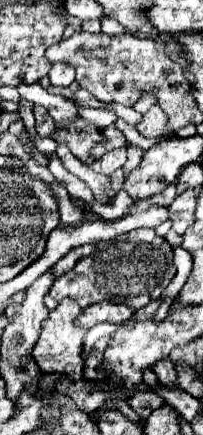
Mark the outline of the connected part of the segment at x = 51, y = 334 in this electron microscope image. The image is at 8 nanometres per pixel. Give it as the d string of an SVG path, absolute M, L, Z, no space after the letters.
M63 298L59 302L59 306L49 312L47 320L43 322L41 336L33 348L33 360L37 362L37 366L43 374L59 372L59 374L65 374L69 380L83 378L83 336L87 330L77 328L73 324L73 318L77 318L79 314L81 314L81 306L71 298Z

